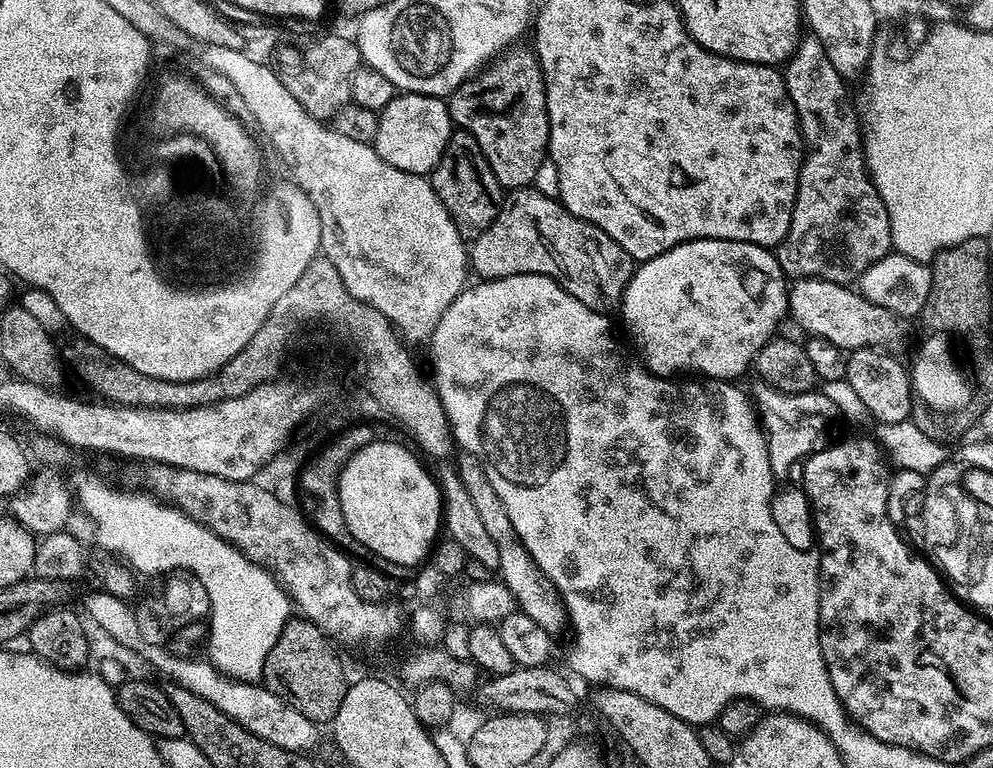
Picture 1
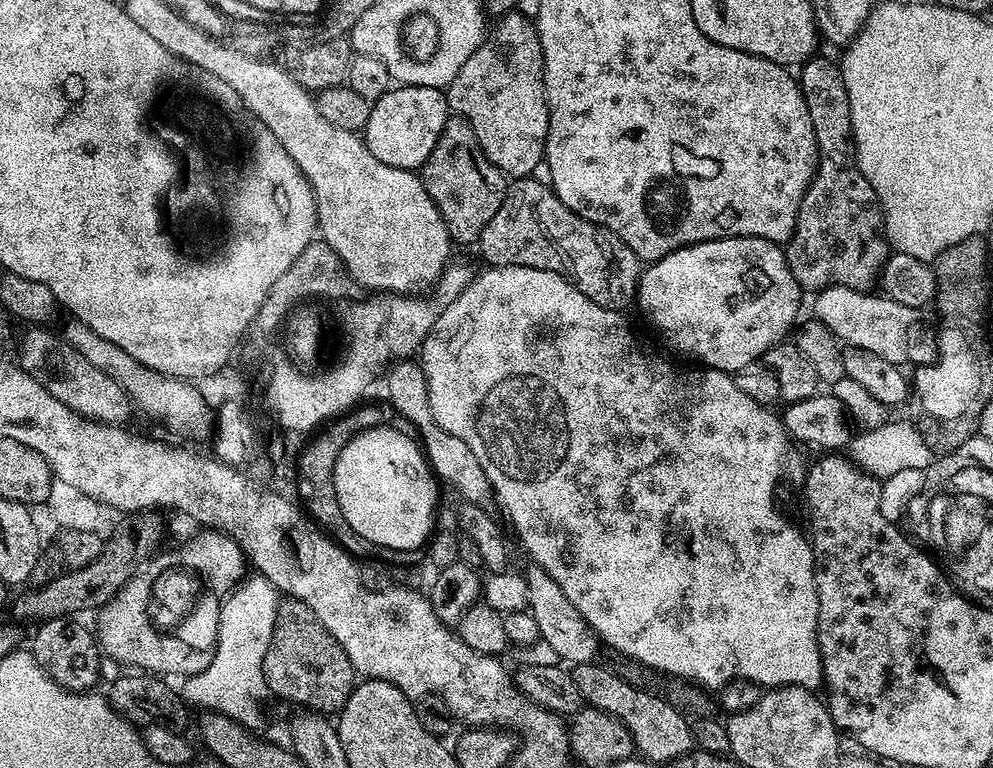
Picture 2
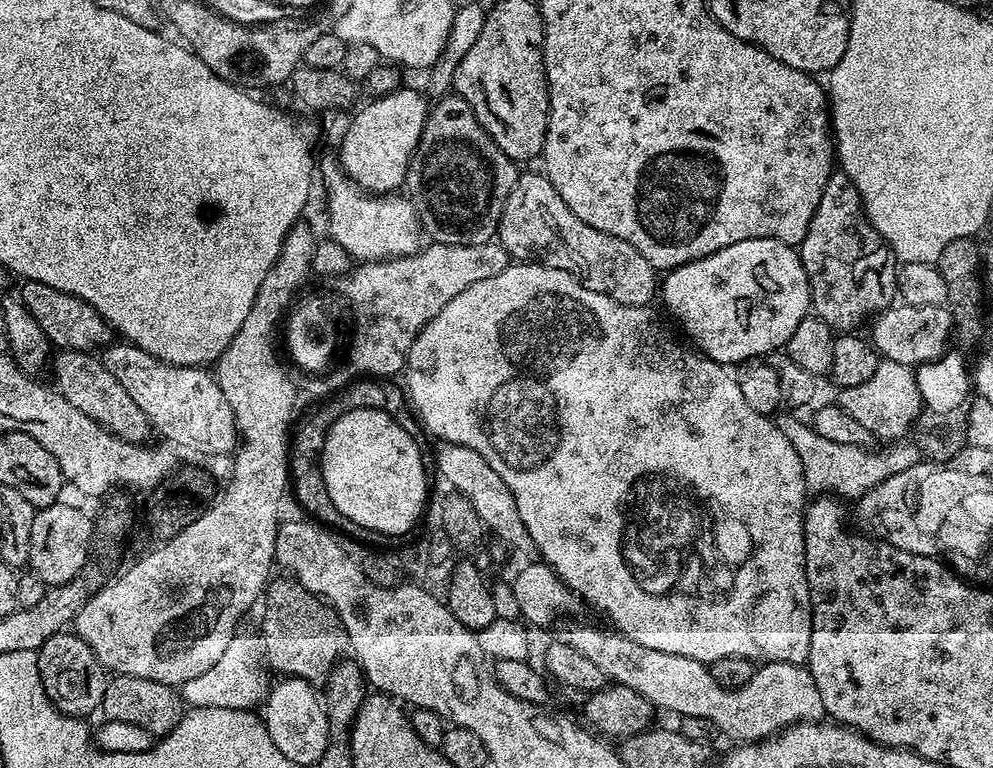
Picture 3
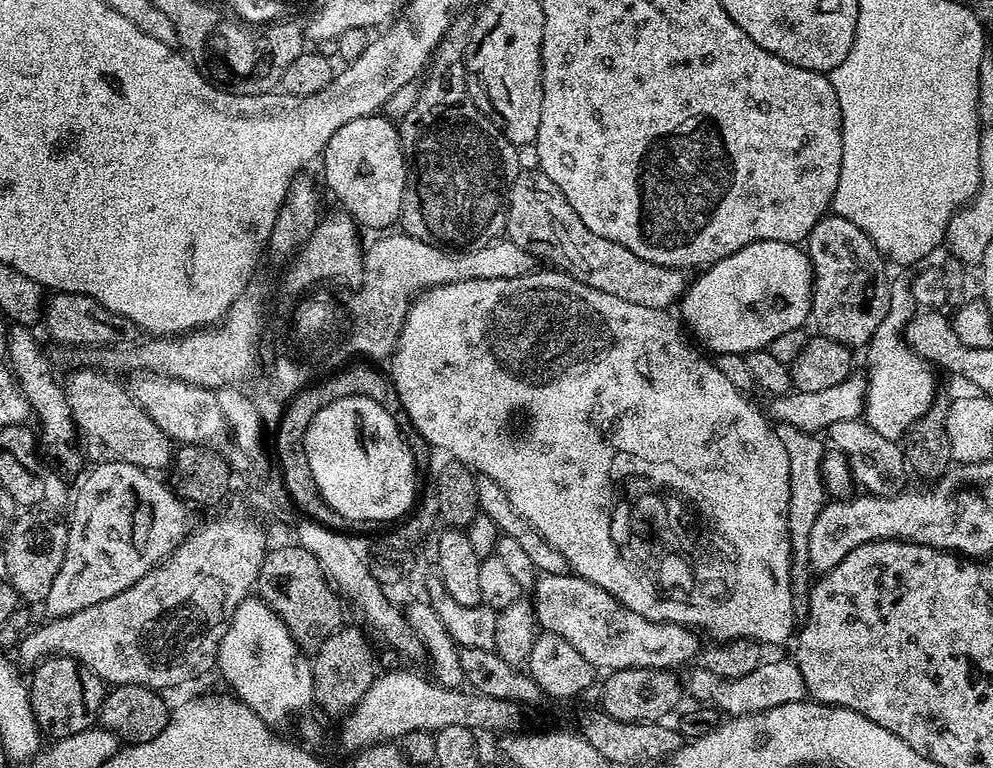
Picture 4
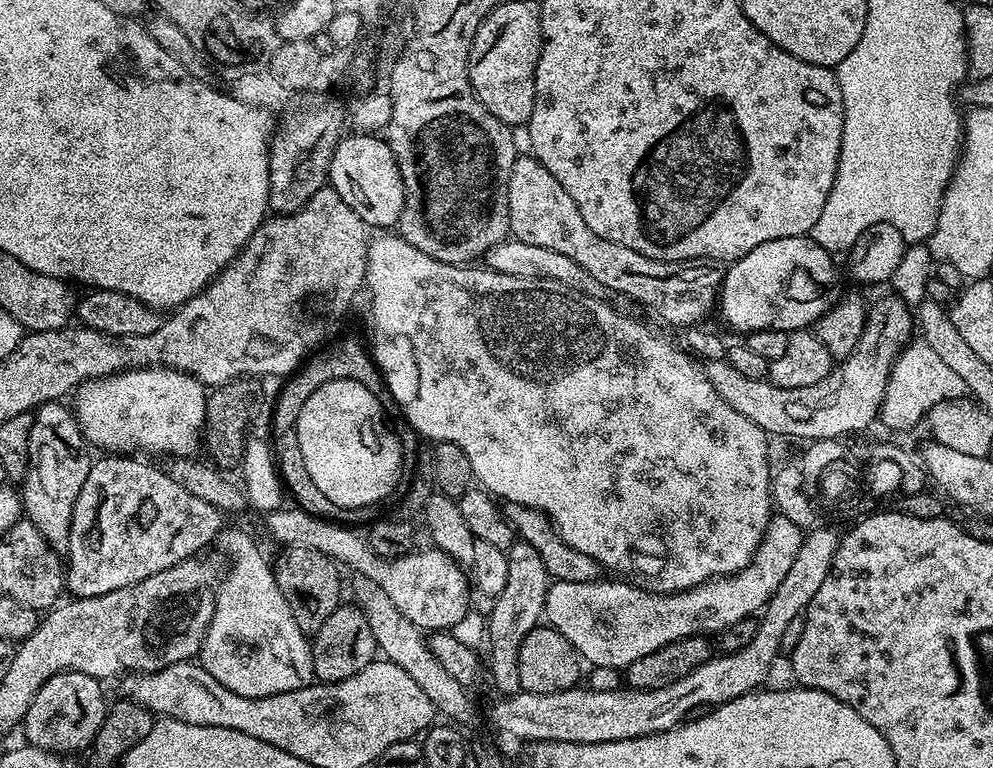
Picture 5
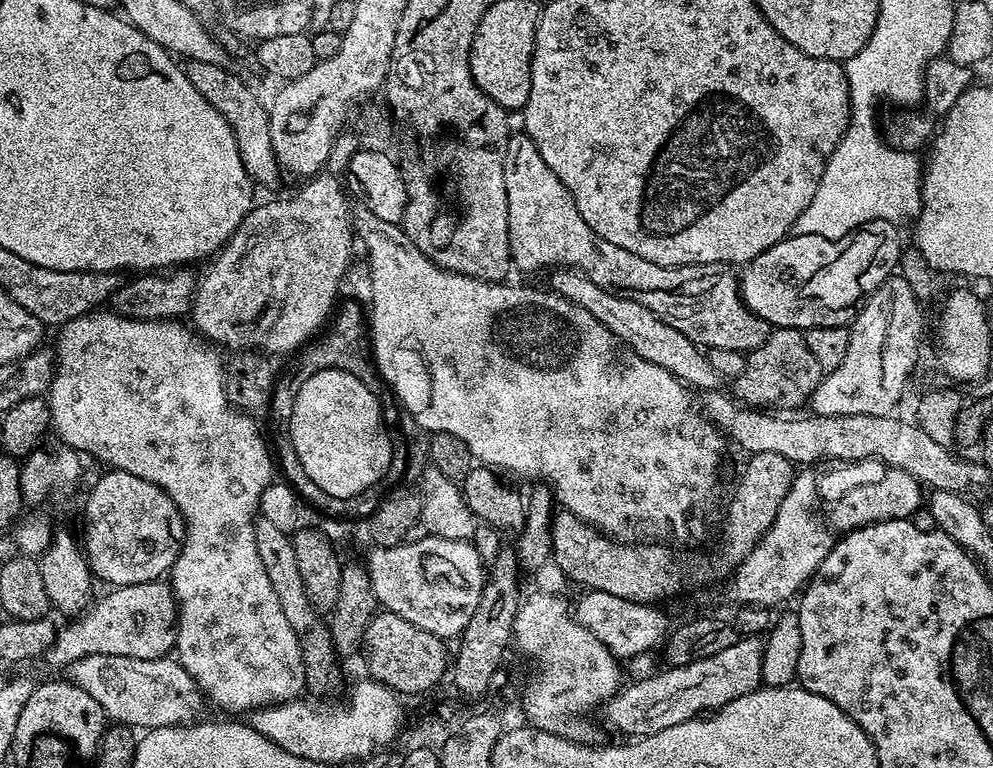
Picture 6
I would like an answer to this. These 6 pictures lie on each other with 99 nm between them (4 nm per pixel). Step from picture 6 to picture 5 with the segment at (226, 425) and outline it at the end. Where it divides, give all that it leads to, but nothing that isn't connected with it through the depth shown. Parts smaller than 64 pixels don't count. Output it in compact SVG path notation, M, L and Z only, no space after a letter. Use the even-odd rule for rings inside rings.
M143 366L133 367L131 370L121 370L115 376L103 376L97 380L85 380L84 383L77 385L74 391L76 398L76 406L74 405L74 419L80 429L81 436L88 441L93 449L104 448L108 454L143 454L148 458L156 458L152 456L173 457L195 457L196 447L199 449L202 444L202 429L204 426L204 415L206 414L206 406L208 405L208 396L206 395L205 385L199 380L193 378L190 374L179 372L177 368L145 368ZM231 526L225 527L218 536L218 545L232 559L232 569L228 577L214 592L212 621L208 633L200 647L198 662L226 690L234 690L234 694L242 694L242 698L266 698L274 694L286 694L290 690L305 688L313 683L312 646L309 637L294 622L294 614L290 614L290 606L286 598L282 598L282 590L278 590L275 571L264 561L256 544L244 532Z

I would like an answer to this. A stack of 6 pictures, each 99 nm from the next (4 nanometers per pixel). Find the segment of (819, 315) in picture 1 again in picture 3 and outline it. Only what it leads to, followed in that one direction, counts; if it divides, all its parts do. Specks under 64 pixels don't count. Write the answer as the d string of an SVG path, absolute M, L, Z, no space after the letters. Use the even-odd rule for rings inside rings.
M903 302L885 308L871 321L871 324L870 343L877 353L883 359L909 366L930 363L939 357L949 347L948 334L950 338L954 328L952 315L947 307L910 306Z

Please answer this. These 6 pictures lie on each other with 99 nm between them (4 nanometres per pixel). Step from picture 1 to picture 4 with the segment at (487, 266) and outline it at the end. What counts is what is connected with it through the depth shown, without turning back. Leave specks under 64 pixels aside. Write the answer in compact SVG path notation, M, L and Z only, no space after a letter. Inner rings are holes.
M539 170L521 171L512 183L512 189L508 192L506 236L522 246L522 250L541 261L549 260L552 263L549 265L568 273L578 282L638 306L671 309L690 283L689 273L685 269L646 262L646 258L638 258L638 254L626 250L626 246L594 234L594 230L590 230L590 226L586 226L586 222L574 214L574 206L566 202L566 194L562 194L562 190L550 182L548 175Z

